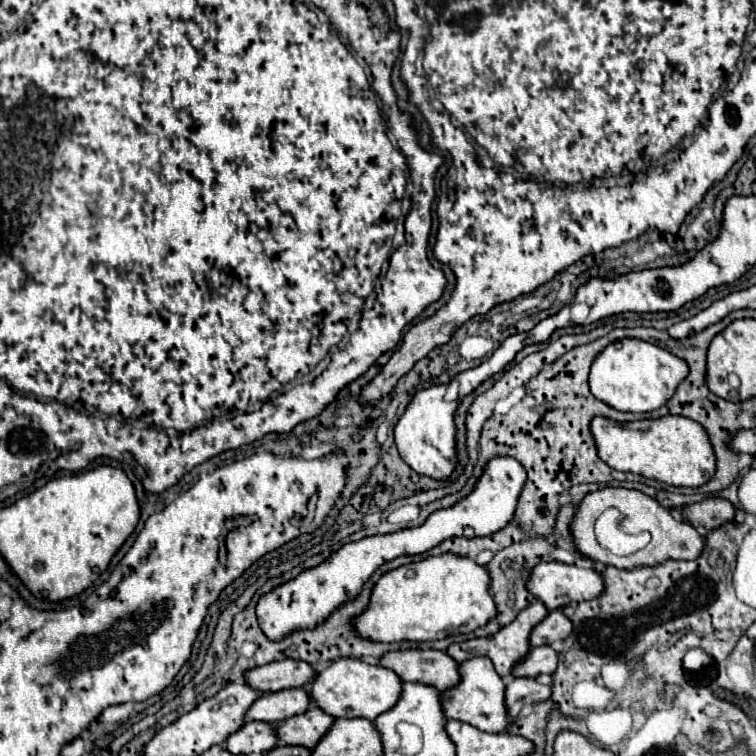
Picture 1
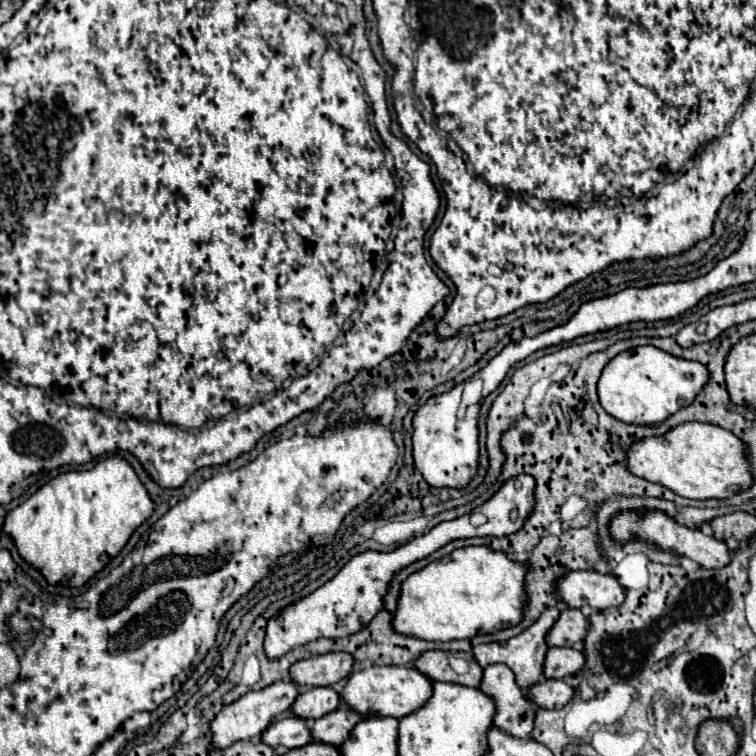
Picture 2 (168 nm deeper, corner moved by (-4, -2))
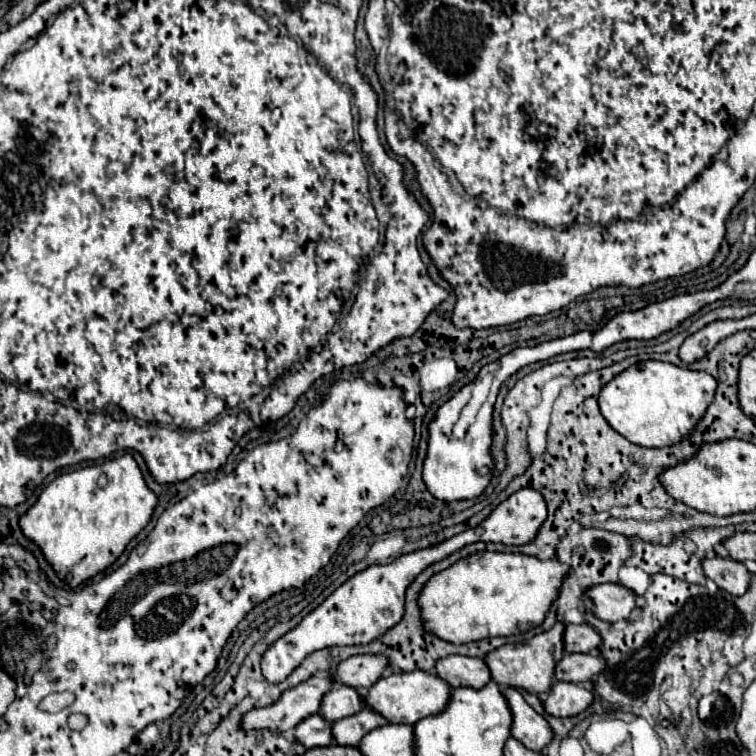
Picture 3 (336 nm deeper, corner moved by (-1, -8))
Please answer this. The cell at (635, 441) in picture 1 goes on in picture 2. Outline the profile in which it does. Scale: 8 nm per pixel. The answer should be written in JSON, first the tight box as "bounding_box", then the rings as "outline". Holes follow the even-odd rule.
{"bounding_box":[628,422,754,500],"outline":[[[700,422],[680,424],[662,438],[644,438],[634,442],[628,452],[628,468],[640,478],[656,482],[678,496],[694,500],[730,498],[754,484],[748,444],[730,430]]]}

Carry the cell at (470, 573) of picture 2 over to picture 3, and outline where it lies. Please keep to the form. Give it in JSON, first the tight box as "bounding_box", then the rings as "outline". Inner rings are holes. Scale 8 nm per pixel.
{"bounding_box":[417,552,569,644],"outline":[[[475,552],[467,558],[461,558],[453,566],[433,574],[421,588],[417,604],[421,608],[423,630],[453,644],[467,644],[483,638],[527,632],[543,622],[553,598],[557,598],[557,590],[561,588],[563,576],[567,572],[569,568],[557,560],[539,560],[525,554],[505,552]]]}

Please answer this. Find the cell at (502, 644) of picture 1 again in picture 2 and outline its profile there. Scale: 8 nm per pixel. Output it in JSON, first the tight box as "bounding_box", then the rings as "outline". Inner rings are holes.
{"bounding_box":[474,608,560,692],"outline":[[[548,608],[542,612],[542,616],[536,620],[536,624],[532,624],[528,630],[524,630],[520,636],[514,636],[506,642],[492,642],[492,644],[480,644],[474,648],[474,658],[476,662],[486,668],[490,664],[506,664],[514,674],[516,674],[516,684],[526,692],[530,686],[538,684],[542,680],[544,674],[544,656],[548,652],[548,644],[546,644],[546,634],[550,632],[550,628],[556,624],[560,616],[558,608]]]}

